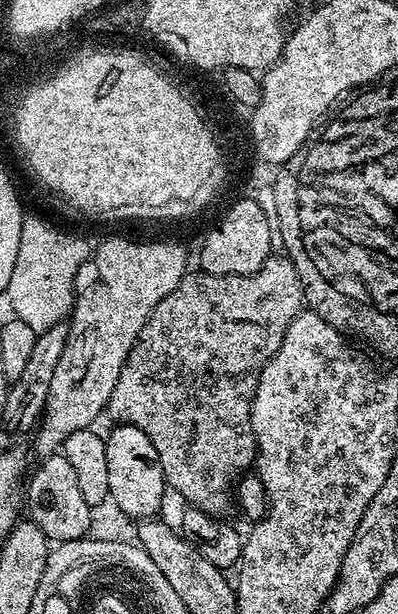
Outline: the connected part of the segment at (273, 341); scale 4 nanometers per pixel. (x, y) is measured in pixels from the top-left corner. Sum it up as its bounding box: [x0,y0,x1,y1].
[107,256,303,516]

